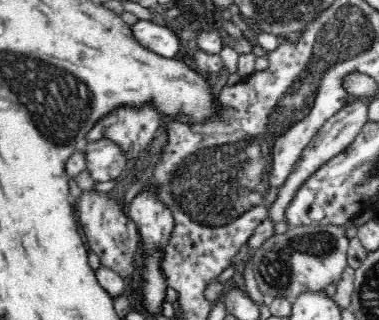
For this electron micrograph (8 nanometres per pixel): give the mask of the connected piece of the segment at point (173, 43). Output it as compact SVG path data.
M139 20L131 29L135 39L151 51L169 58L186 57L181 49L181 39L171 28Z

